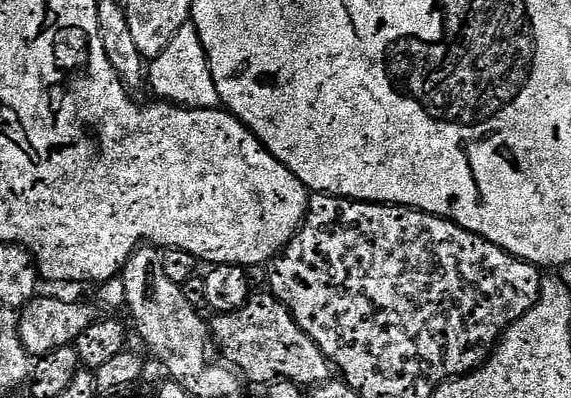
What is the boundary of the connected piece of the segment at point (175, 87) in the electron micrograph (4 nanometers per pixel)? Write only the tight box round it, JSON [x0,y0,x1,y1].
[148,21,219,110]

